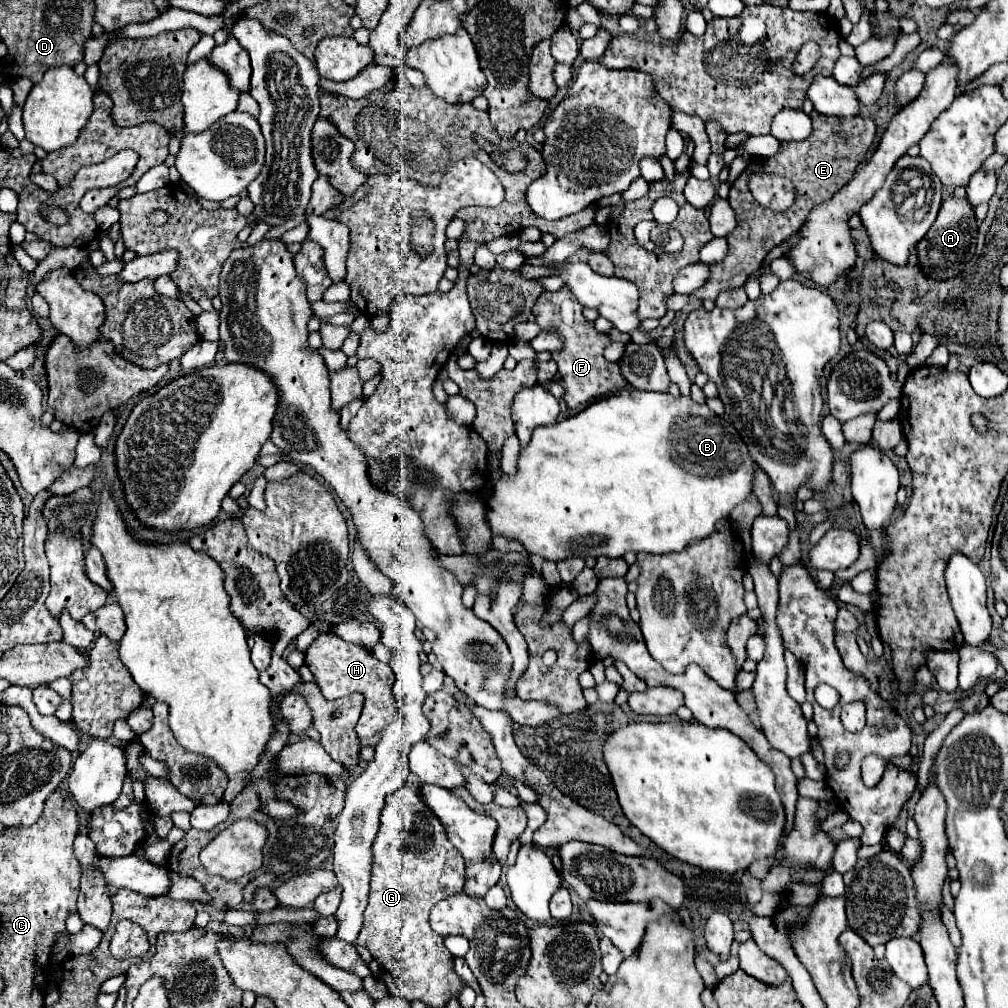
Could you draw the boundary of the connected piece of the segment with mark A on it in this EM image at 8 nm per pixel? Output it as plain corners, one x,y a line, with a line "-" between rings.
945,196
939,216
925,234
925,238
917,244
917,256
921,262
921,270
929,278
937,280
949,280
957,276
965,264
971,260
975,252
975,232
979,228
979,222
975,218
973,206
965,198
955,198
955,196

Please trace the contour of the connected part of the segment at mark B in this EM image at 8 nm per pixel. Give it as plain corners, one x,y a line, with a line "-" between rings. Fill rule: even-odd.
625,388
615,396
603,398
587,406
583,412
565,418
563,422
555,422
555,426
539,426
535,430
533,440
527,444
527,448
521,448
517,458
517,474
507,476
503,474
501,480
495,484
489,500
487,500
487,524
491,526
493,536
505,536
509,540
517,540
525,546
529,554
539,554
545,560
565,560
565,558
621,558
625,552
647,552
647,554
667,554
667,552
679,552
683,550
691,540
703,540
715,530
715,522
721,518
729,518
731,510
743,502
751,492
751,480
753,480
753,462
749,458
747,446
741,440
739,432
727,422
725,418
713,414
707,404
699,406
687,396
671,396
667,392
641,392
633,388

